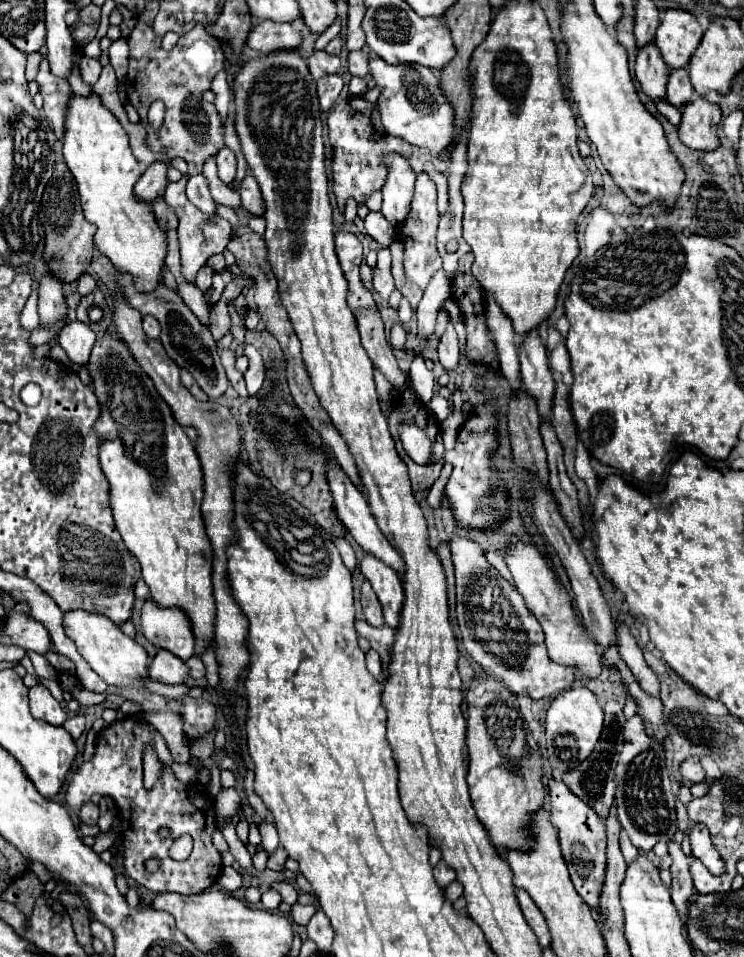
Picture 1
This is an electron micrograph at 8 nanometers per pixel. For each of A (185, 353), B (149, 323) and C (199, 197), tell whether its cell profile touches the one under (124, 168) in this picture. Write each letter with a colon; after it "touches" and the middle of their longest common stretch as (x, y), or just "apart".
A: touches (134, 285)
B: apart
C: apart

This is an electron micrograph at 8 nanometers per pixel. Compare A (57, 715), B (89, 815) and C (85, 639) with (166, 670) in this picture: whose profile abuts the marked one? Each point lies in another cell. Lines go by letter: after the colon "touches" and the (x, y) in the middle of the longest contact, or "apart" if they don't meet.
A: apart
B: apart
C: touches (147, 667)

